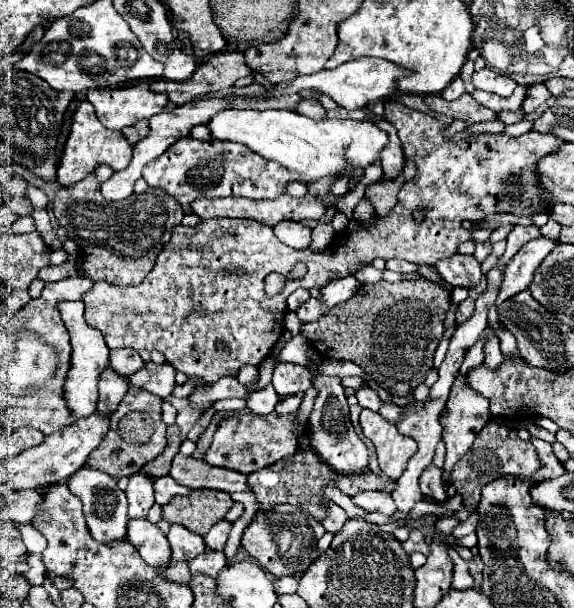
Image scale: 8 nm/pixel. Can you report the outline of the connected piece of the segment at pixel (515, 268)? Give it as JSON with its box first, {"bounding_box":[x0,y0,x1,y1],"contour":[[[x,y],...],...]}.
{"bounding_box":[495,237,557,307],"contour":[[[539,237],[539,239],[533,239],[533,241],[525,243],[521,247],[521,251],[517,251],[511,257],[511,261],[505,265],[503,281],[499,285],[499,293],[497,293],[497,301],[495,301],[497,307],[501,307],[503,301],[511,299],[513,295],[517,295],[517,293],[521,293],[523,289],[529,287],[529,283],[533,281],[535,269],[541,265],[545,255],[555,245],[557,243],[547,239],[547,237]]]}

